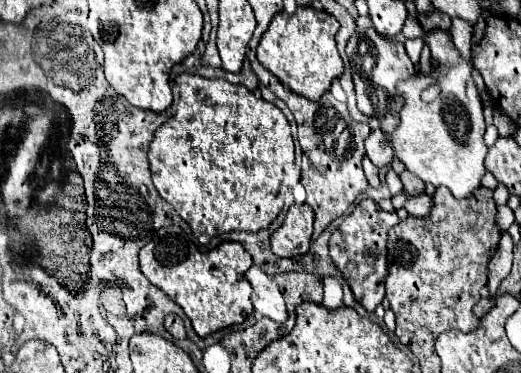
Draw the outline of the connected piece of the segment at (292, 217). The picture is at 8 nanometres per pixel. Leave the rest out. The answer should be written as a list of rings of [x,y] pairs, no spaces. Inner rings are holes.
[[[292,205],[282,227],[270,237],[270,247],[278,257],[300,257],[310,247],[314,211],[310,205]]]

